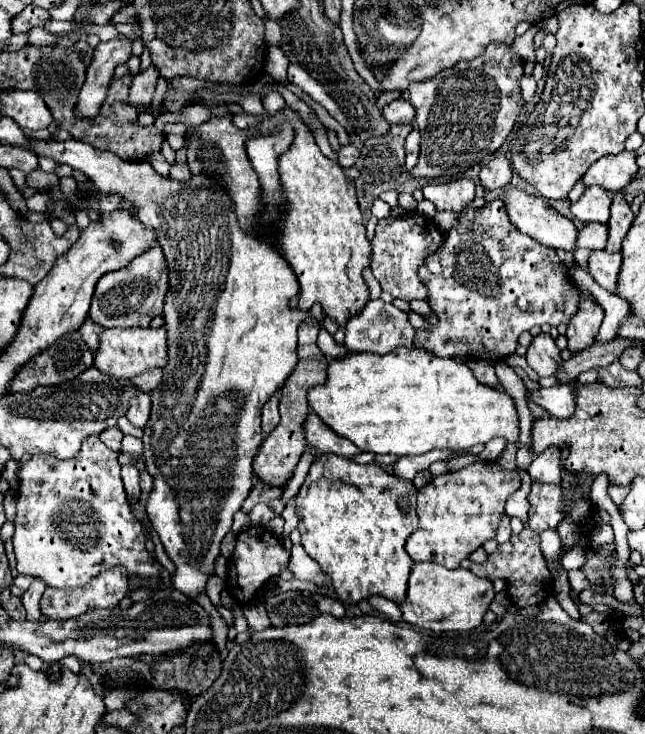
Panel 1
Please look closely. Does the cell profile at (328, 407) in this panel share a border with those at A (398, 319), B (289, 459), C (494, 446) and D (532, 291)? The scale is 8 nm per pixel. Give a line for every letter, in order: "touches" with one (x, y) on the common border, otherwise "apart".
A: touches (381, 354)
B: touches (317, 385)
C: touches (498, 438)
D: touches (432, 351)

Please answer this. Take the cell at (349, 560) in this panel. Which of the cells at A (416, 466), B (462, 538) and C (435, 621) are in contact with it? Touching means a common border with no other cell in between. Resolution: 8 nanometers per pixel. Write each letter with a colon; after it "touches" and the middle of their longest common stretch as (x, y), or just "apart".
A: touches (402, 477)
B: touches (414, 531)
C: touches (406, 584)

